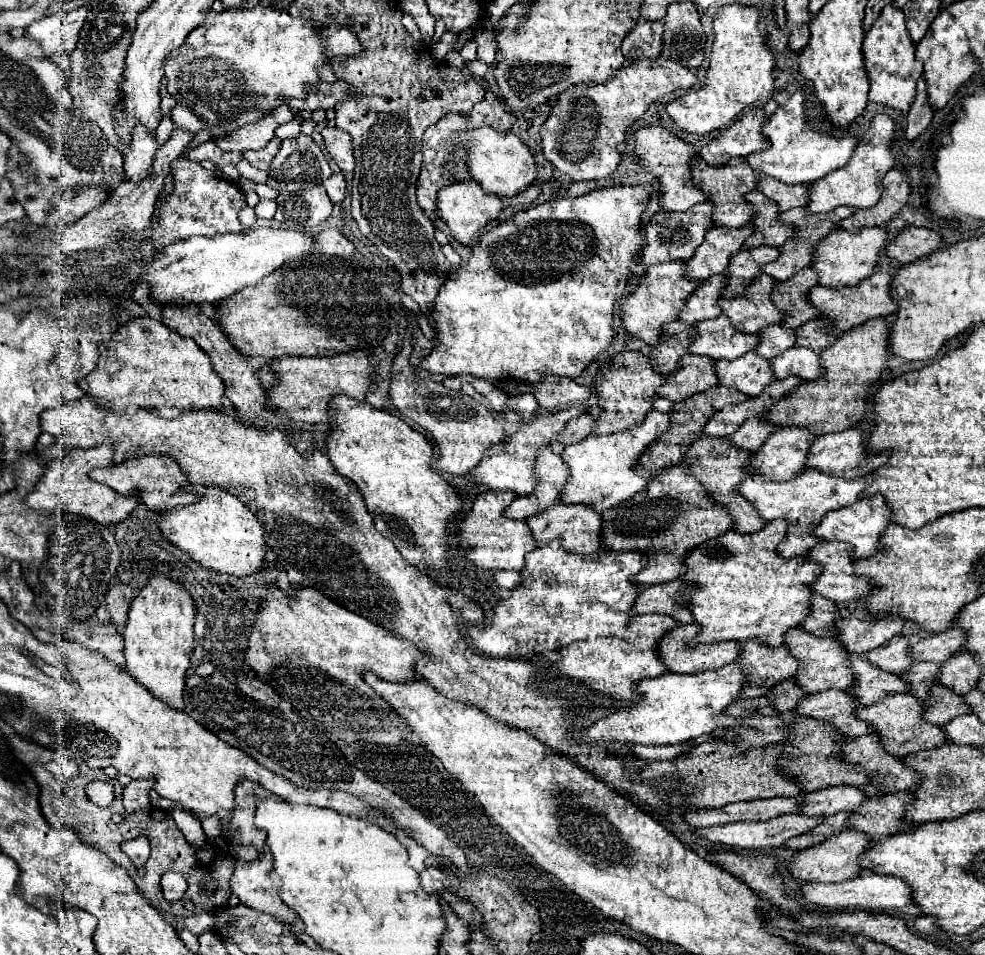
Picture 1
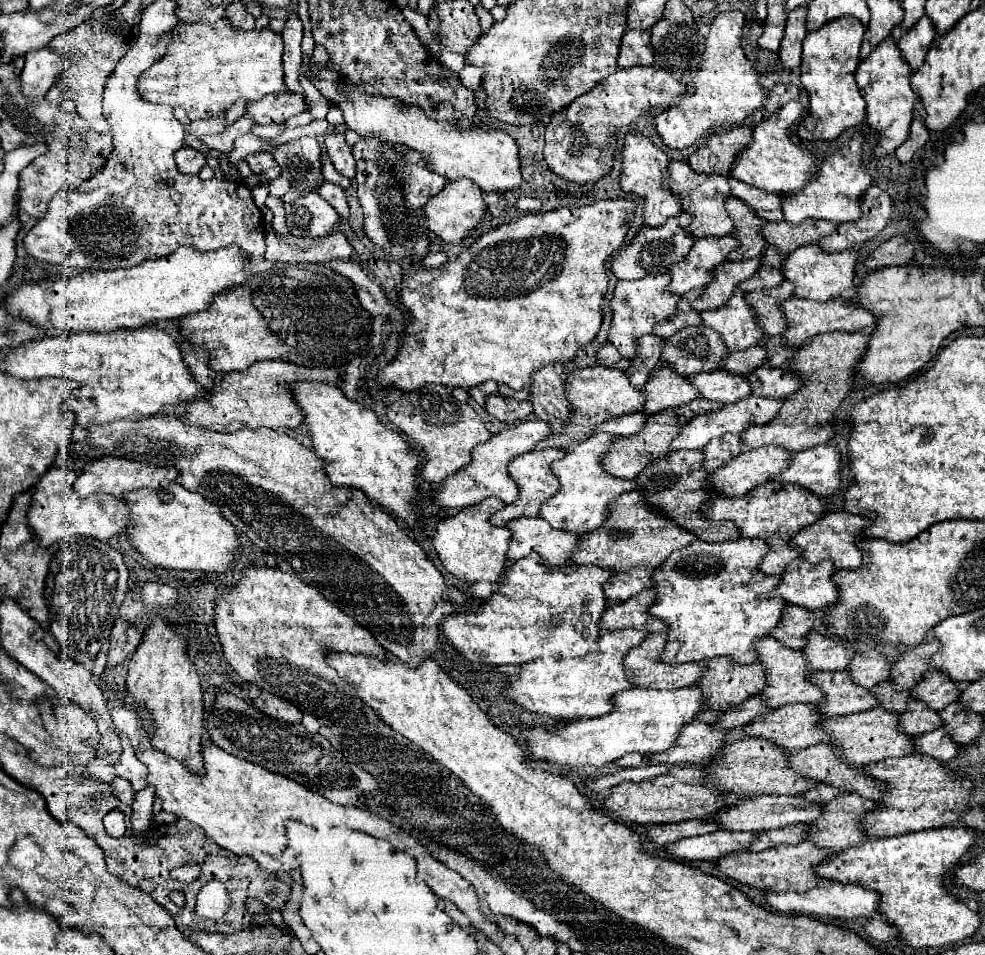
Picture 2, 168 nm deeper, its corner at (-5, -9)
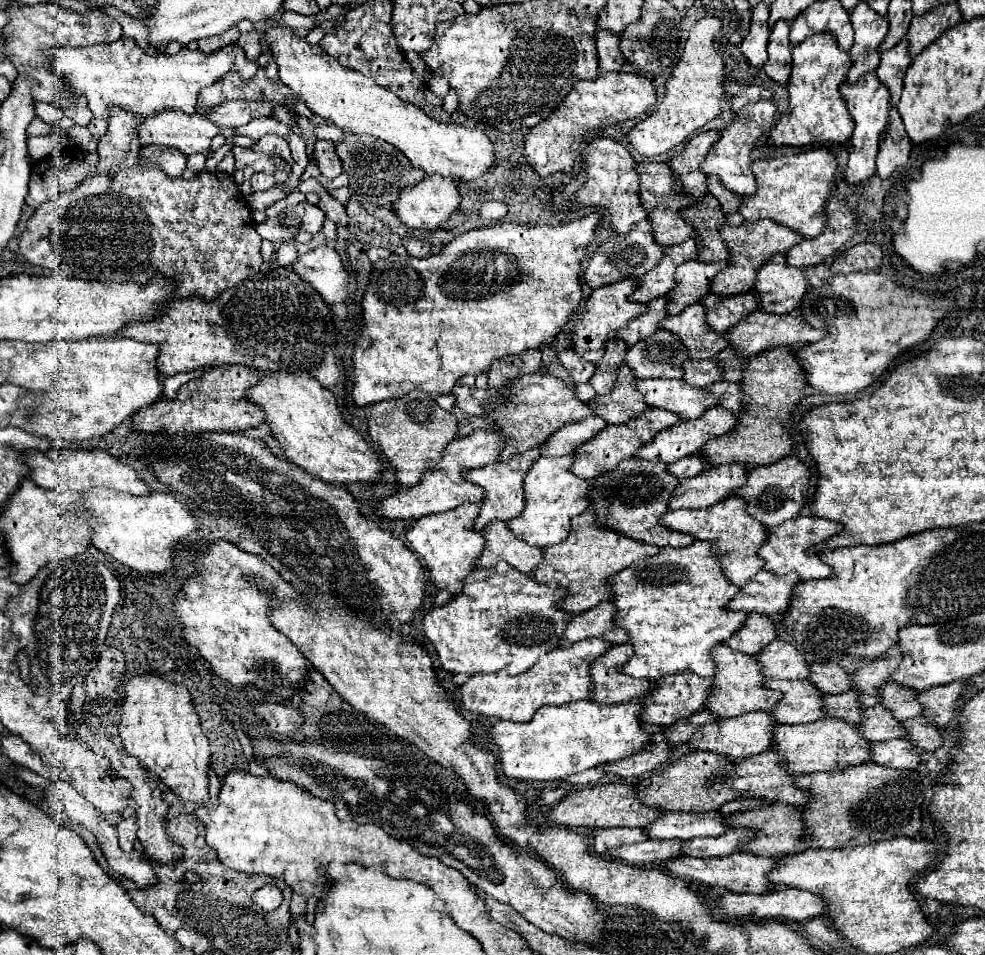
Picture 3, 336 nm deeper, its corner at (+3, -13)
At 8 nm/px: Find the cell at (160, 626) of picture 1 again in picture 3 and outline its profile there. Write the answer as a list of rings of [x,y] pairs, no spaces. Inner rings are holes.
[[[147,673],[127,679],[119,737],[125,753],[137,757],[151,775],[177,795],[177,799],[191,803],[209,801],[209,739],[199,727],[199,717],[185,687]]]

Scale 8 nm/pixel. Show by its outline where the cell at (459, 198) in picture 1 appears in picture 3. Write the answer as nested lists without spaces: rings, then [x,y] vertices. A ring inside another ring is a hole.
[[[427,175],[427,177],[423,177],[423,181],[401,189],[399,199],[391,205],[391,211],[401,223],[411,227],[413,231],[433,231],[443,221],[447,221],[451,217],[451,213],[457,211],[459,203],[461,203],[461,195],[457,191],[457,183],[451,177]]]

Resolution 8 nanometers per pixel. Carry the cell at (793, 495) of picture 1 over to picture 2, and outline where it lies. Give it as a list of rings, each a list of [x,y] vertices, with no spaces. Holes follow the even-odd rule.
[[[767,481],[753,491],[749,491],[745,497],[717,497],[715,505],[709,501],[709,505],[701,507],[705,511],[705,517],[711,521],[723,521],[723,519],[733,519],[741,531],[743,537],[761,537],[771,543],[771,553],[763,559],[759,569],[767,575],[781,575],[783,569],[799,559],[803,551],[793,545],[793,535],[815,523],[815,519],[821,519],[827,513],[827,501],[803,487],[797,485],[783,485],[777,481]],[[715,509],[715,511],[713,511]]]

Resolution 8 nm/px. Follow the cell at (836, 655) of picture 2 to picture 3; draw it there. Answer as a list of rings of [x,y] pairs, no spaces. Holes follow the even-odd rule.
[[[771,641],[755,655],[755,661],[767,679],[807,679],[805,657],[787,641]]]

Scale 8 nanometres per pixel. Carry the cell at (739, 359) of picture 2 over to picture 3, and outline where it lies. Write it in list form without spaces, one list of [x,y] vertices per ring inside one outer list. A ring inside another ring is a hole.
[[[687,359],[681,363],[683,365],[683,381],[693,385],[693,387],[709,387],[711,383],[721,381],[721,369],[717,367],[715,359]]]

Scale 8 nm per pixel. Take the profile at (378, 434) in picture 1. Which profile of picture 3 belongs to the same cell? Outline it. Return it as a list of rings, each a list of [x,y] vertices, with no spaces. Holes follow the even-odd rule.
[[[279,371],[265,373],[257,385],[245,391],[243,399],[249,399],[265,413],[265,423],[271,429],[271,435],[279,441],[287,459],[299,467],[303,467],[309,475],[319,477],[327,483],[353,483],[353,481],[371,481],[375,483],[381,475],[381,461],[375,449],[353,429],[349,427],[337,409],[335,397],[329,389],[321,387],[321,383],[309,375],[287,375]]]

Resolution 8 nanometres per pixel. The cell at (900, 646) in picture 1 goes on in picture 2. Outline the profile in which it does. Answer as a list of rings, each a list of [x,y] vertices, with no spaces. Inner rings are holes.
[[[871,649],[869,653],[863,655],[855,655],[849,663],[851,677],[855,679],[855,683],[859,683],[861,687],[875,687],[877,683],[889,679],[891,675],[891,667],[893,667],[893,659],[879,653],[877,649]]]

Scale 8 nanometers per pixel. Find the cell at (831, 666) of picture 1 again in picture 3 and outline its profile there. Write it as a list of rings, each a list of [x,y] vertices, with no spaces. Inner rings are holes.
[[[717,645],[711,651],[715,661],[715,675],[711,685],[711,695],[705,699],[705,709],[711,711],[715,717],[737,717],[751,711],[769,711],[773,703],[781,699],[779,691],[769,691],[763,687],[763,675],[759,665],[753,661],[751,655],[743,655],[739,651],[731,651],[727,645]]]

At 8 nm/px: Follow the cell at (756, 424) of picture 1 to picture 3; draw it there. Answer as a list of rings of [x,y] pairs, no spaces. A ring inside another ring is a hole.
[[[691,455],[691,457],[685,457],[685,459],[679,459],[671,465],[667,465],[667,471],[677,477],[677,479],[683,479],[683,477],[693,477],[693,475],[699,475],[705,467],[709,467],[709,463],[697,455]]]

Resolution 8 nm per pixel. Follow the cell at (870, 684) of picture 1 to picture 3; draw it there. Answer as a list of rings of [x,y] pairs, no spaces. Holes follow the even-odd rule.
[[[765,679],[763,687],[775,689],[783,693],[783,699],[773,705],[769,715],[775,723],[811,723],[823,717],[821,711],[821,695],[811,687],[807,681],[779,681],[779,679]]]

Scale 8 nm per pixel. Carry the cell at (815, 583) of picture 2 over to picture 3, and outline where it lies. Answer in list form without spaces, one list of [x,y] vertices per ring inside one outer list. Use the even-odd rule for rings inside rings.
[[[759,571],[759,575],[751,577],[747,585],[735,593],[725,609],[761,615],[781,615],[789,607],[791,589],[797,581],[799,577],[791,573],[771,575],[769,571]]]

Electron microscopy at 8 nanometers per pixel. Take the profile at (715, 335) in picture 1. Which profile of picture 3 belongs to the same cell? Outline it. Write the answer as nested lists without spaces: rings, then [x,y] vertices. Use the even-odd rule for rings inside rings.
[[[655,331],[647,339],[627,347],[625,365],[635,373],[637,379],[661,377],[661,379],[681,379],[681,363],[687,359],[687,351],[675,335],[669,331]]]

